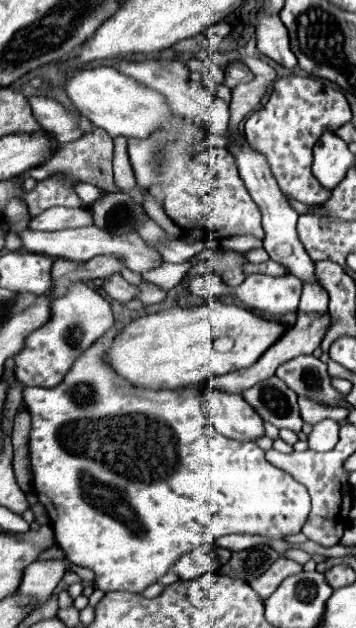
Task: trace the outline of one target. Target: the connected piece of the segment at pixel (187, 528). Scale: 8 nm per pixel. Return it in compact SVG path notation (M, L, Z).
M114 322L114 326L100 338L96 340L82 356L76 358L64 380L54 386L54 388L24 388L24 402L32 418L32 428L30 428L30 468L32 468L32 484L38 500L44 504L52 528L56 534L58 546L64 550L66 558L76 564L90 568L96 578L94 584L102 592L132 592L140 594L144 588L150 584L158 582L160 576L164 576L180 556L204 546L204 544L214 544L218 538L226 534L236 534L236 532L246 532L246 534L262 534L270 538L282 538L286 534L296 534L302 530L304 520L310 512L310 496L308 490L296 482L288 472L272 466L264 458L264 450L260 450L254 442L234 442L224 436L220 436L214 428L208 416L204 416L204 408L200 404L200 388L186 386L186 388L176 388L176 390L148 390L140 386L128 386L122 376L114 372L110 366L106 354L108 348L112 346L112 340L122 334L124 326L128 322Z

